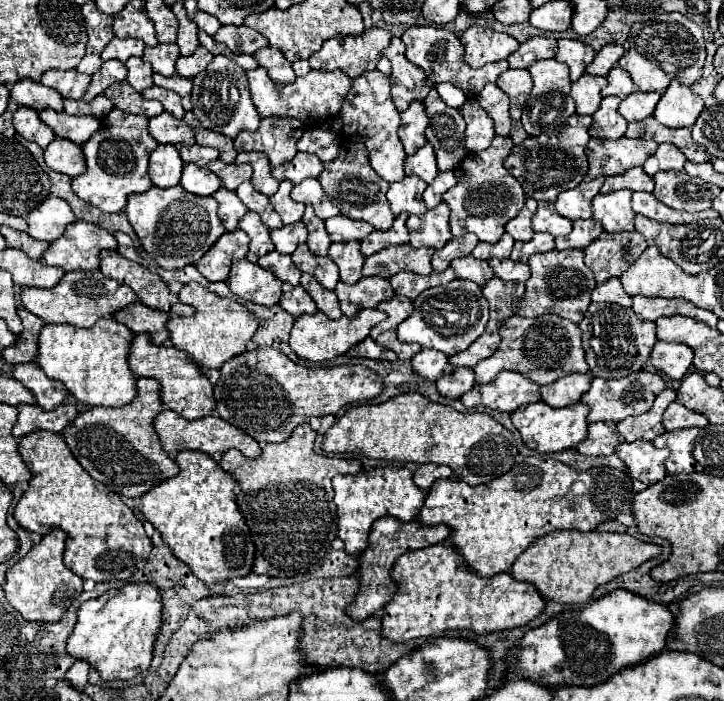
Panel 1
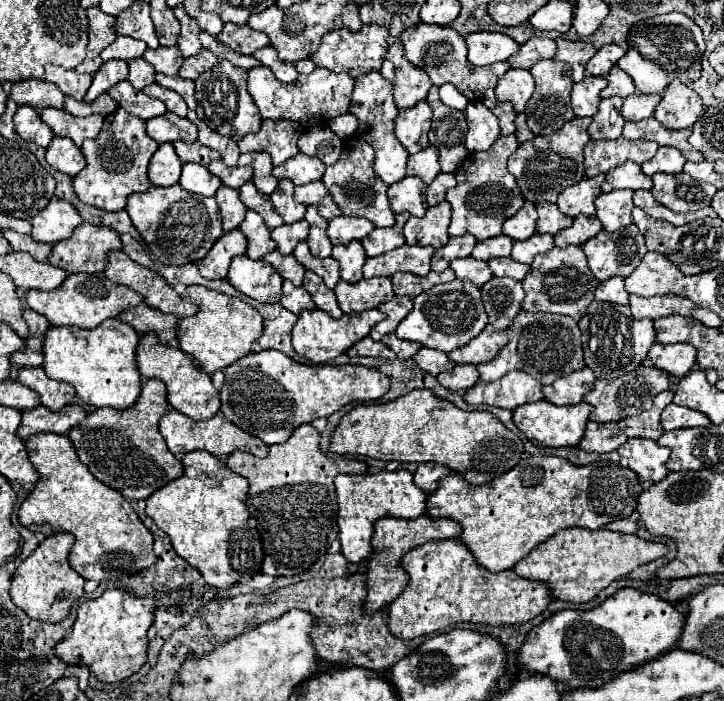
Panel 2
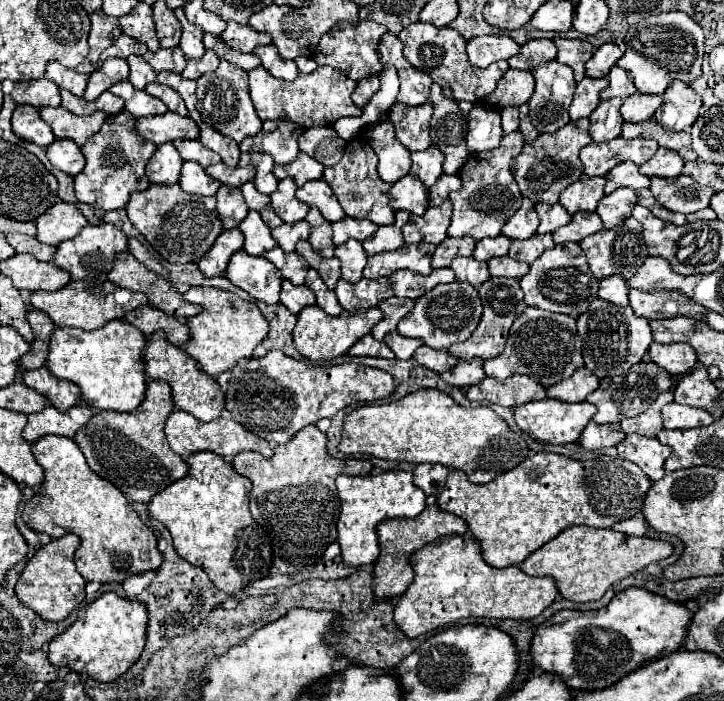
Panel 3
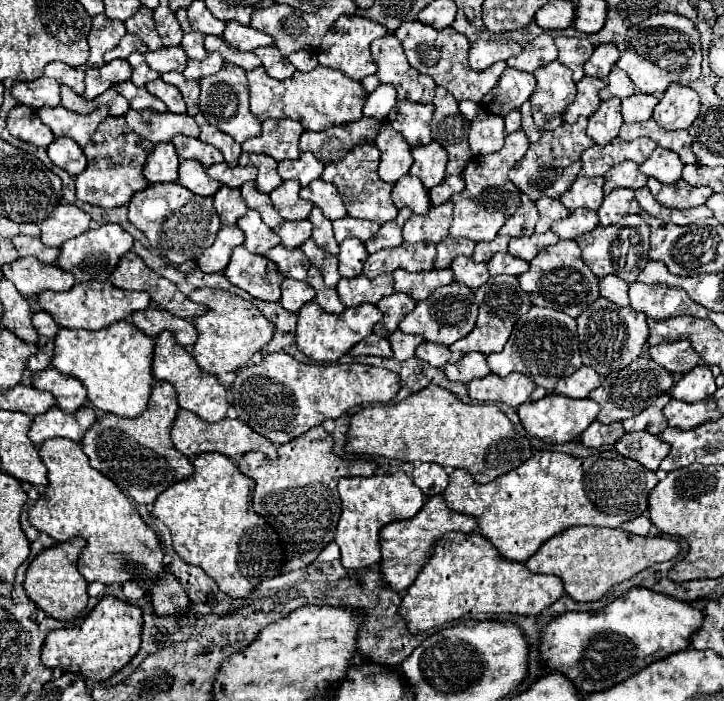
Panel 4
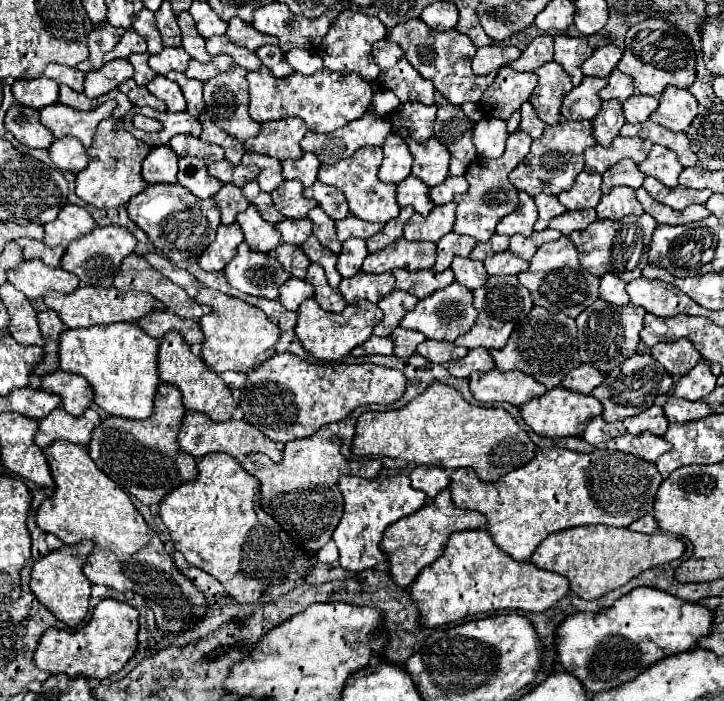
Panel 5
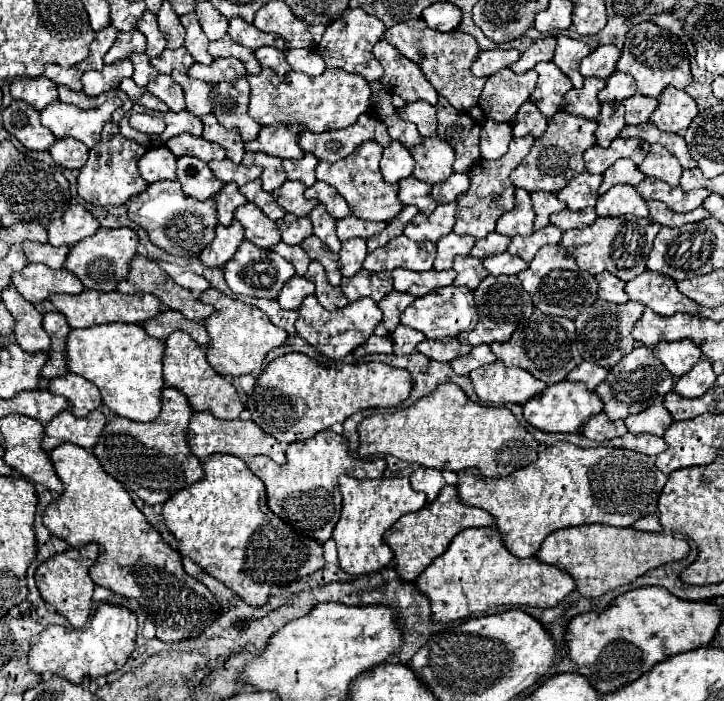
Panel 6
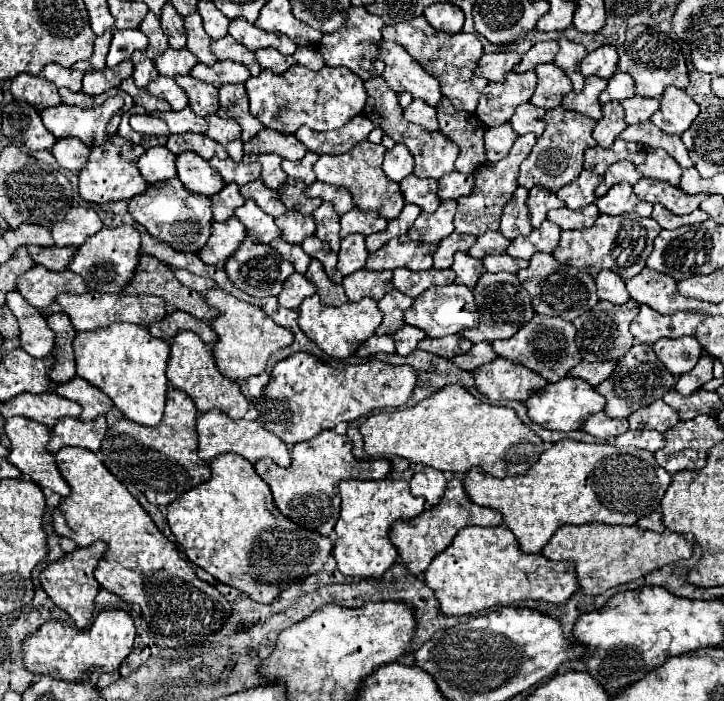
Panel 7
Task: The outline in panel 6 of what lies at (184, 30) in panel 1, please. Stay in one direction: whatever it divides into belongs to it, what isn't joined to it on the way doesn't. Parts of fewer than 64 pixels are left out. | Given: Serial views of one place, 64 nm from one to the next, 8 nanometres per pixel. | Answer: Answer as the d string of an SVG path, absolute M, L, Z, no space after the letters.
M188 12L180 18L180 24L184 26L186 30L186 40L184 40L184 48L192 54L192 58L200 64L212 64L212 56L208 54L208 42L206 40L206 34L202 32L200 24L198 24L198 18L194 16L194 12Z

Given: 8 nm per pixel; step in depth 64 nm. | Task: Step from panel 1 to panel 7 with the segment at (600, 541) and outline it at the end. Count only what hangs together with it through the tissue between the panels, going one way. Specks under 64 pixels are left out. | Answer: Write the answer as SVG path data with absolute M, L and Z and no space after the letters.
M582 524L582 526L562 526L554 532L546 548L542 548L542 556L548 560L572 562L576 566L578 584L584 594L598 596L606 590L632 582L648 572L662 568L664 564L690 558L692 544L686 542L680 534L670 530L656 534L650 530L640 530L638 526L610 526L610 524Z

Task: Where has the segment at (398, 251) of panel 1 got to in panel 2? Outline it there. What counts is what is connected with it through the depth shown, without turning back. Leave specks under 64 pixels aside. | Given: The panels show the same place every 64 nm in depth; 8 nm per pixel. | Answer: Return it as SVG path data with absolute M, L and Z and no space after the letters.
M400 246L396 250L368 258L364 264L364 278L392 276L394 272L412 272L416 276L426 276L430 272L430 258L434 248L430 246Z

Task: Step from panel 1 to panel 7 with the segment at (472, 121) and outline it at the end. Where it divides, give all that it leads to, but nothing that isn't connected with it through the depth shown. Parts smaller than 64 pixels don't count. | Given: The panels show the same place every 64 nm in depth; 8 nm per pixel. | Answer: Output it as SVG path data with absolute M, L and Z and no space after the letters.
M508 122L502 124L502 126L498 126L498 128L496 126L486 128L486 134L484 134L486 158L490 162L502 160L510 152L510 148L512 148L512 144L514 144L516 138L518 138L518 134L512 130L512 126Z

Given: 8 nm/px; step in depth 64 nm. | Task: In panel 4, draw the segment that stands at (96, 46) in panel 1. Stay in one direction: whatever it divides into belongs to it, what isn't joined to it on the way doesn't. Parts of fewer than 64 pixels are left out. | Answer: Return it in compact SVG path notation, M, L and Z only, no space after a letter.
M98 14L92 18L92 30L88 34L90 44L90 56L88 56L88 68L102 68L104 66L104 52L114 48L120 38L126 34L126 28L120 20L110 20L104 14Z

